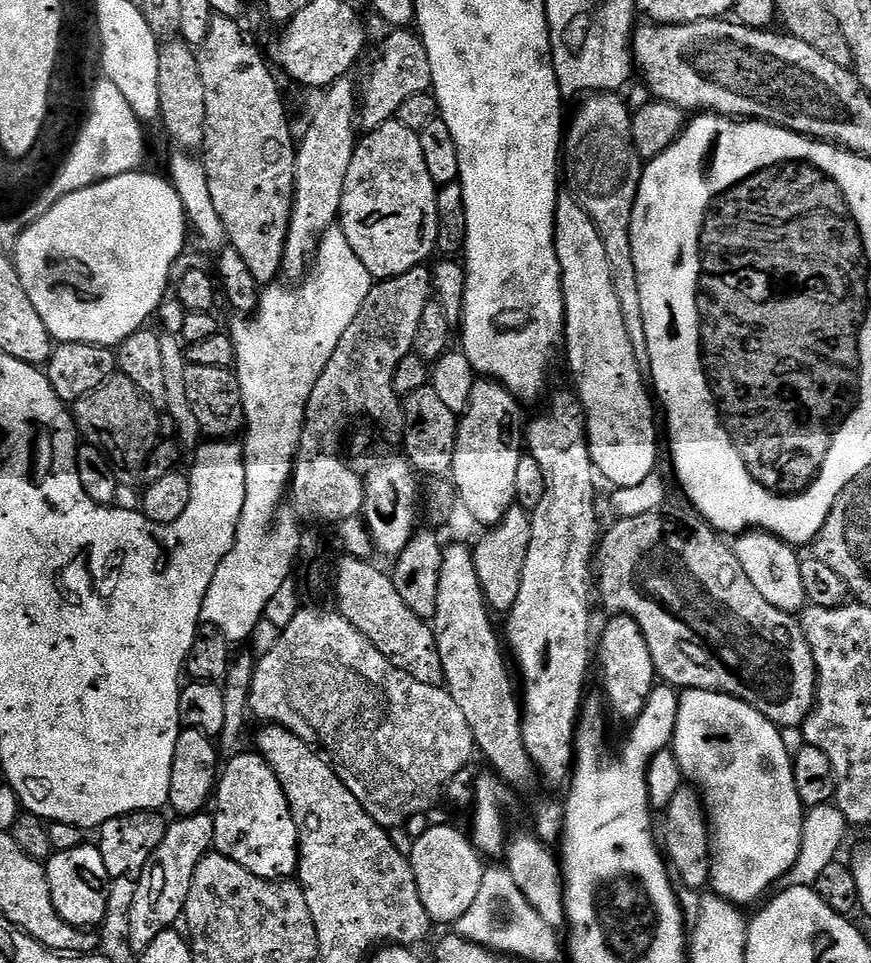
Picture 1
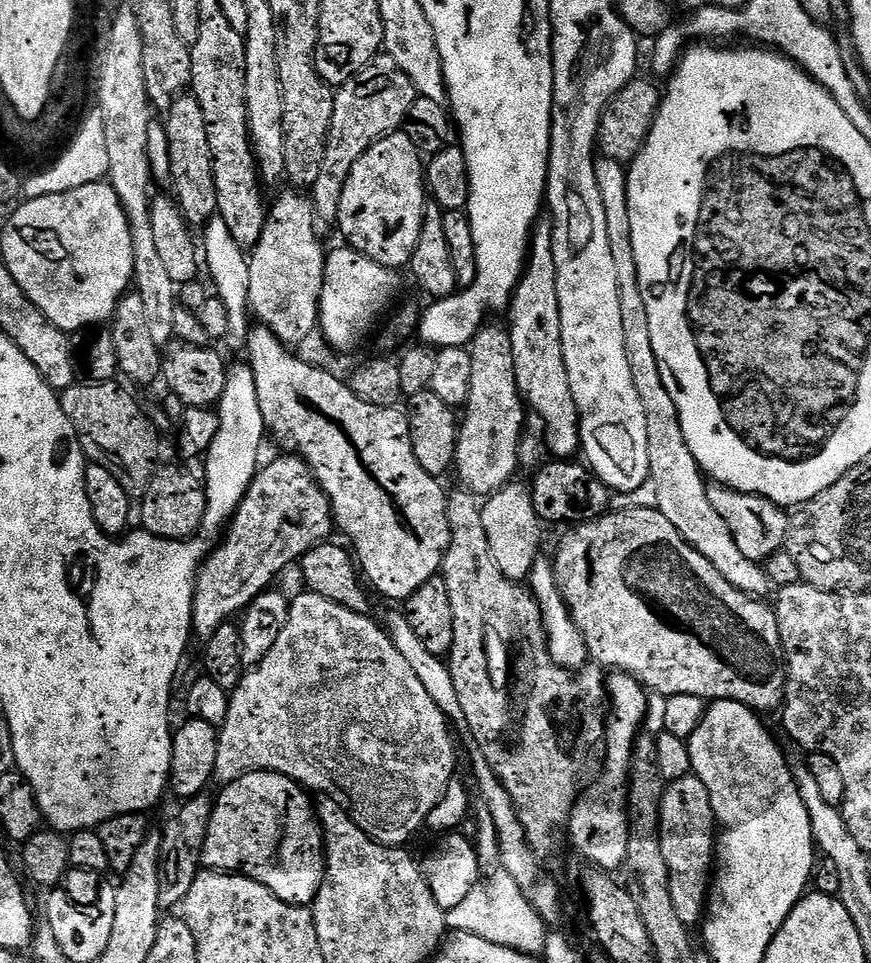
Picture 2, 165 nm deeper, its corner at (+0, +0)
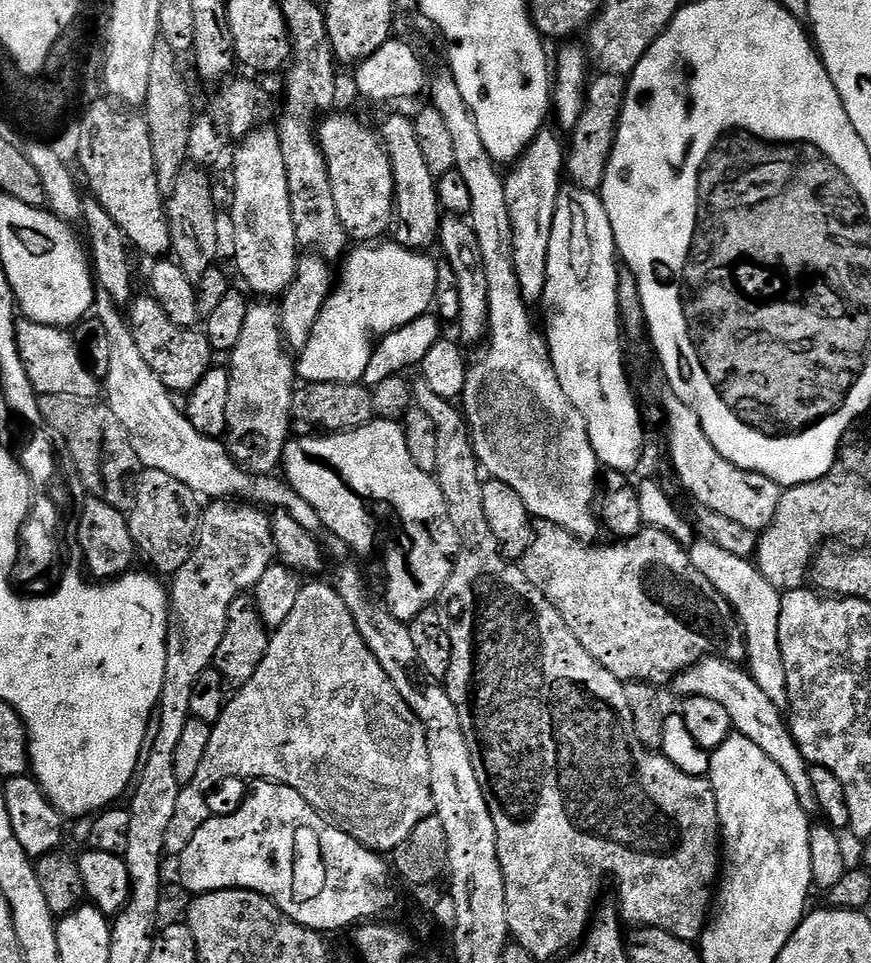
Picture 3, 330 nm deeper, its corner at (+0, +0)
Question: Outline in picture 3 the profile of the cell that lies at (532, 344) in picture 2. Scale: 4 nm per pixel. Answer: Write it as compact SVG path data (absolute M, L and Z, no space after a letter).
M541 130L537 133L536 137L529 142L527 150L520 156L519 160L511 165L512 173L507 173L507 175L504 176L504 185L506 186L506 210L510 210L510 230L512 231L512 245L514 246L514 274L518 274L520 293L529 306L535 305L535 300L537 303L544 299L544 290L546 288L546 262L550 258L550 230L554 230L554 214L558 210L558 198L560 197L560 189L562 187L560 176L562 180L566 172L566 144L563 139L560 141L559 134L561 135L561 133L559 131L556 132Z

